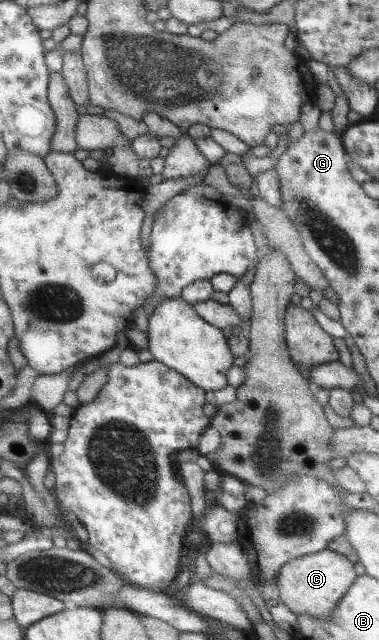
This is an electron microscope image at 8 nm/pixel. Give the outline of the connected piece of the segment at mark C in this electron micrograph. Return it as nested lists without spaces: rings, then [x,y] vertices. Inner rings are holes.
[[[327,549],[289,560],[280,566],[275,579],[280,599],[295,616],[309,616],[317,620],[329,618],[337,600],[356,579],[353,565],[345,556]]]

